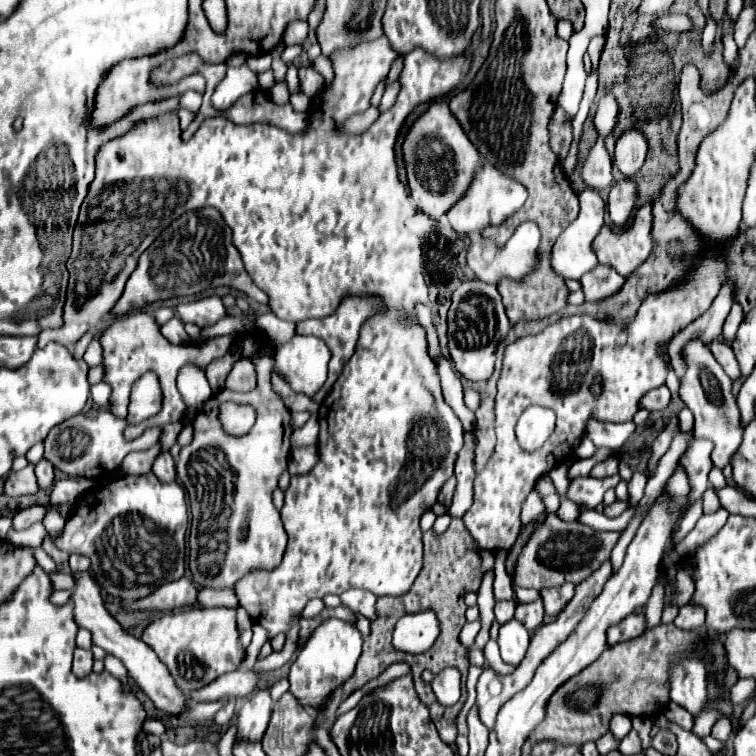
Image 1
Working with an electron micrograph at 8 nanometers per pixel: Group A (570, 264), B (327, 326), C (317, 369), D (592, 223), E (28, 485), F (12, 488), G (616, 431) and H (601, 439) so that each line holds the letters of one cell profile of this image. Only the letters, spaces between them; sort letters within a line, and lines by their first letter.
A D
B
C
E F
G H

